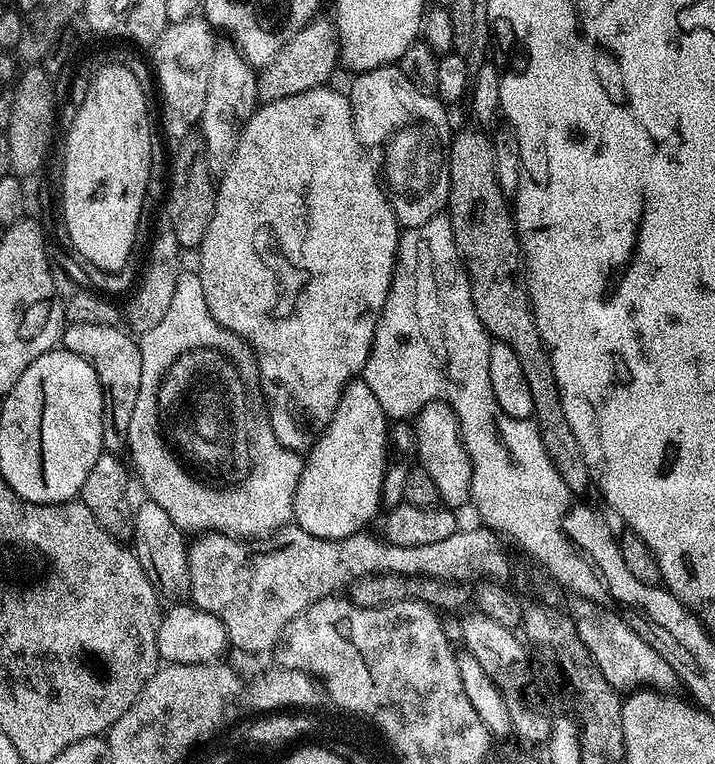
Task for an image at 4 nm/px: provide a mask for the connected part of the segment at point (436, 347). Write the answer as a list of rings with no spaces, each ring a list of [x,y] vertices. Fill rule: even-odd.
[[[411,230],[401,231],[398,259],[392,285],[376,321],[376,337],[368,354],[362,378],[378,398],[389,421],[415,417],[431,400],[452,398],[457,385],[447,384],[442,375],[440,328],[436,328],[436,296],[427,269],[427,251]]]

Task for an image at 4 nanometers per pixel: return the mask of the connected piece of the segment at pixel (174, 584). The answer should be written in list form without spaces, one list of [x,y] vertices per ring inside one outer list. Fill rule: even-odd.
[[[147,498],[141,499],[141,504],[137,503],[132,517],[132,535],[130,537],[131,547],[134,549],[138,562],[142,562],[142,570],[152,583],[156,585],[159,595],[169,601],[176,602],[189,595],[190,574],[188,570],[188,545],[189,541],[184,540],[185,533],[158,506],[158,502]]]

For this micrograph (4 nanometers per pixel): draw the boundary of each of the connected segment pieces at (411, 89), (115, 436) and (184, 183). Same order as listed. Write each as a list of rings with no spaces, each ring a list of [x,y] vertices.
[[[399,66],[375,68],[369,72],[359,73],[352,84],[352,92],[347,93],[352,104],[352,121],[360,143],[365,146],[380,146],[380,136],[388,136],[400,120],[408,116],[450,116],[449,109],[436,99],[435,95],[418,90],[402,74]]]
[[[94,322],[69,323],[62,337],[63,347],[86,358],[94,366],[104,389],[104,446],[108,450],[123,449],[128,431],[132,404],[138,402],[138,386],[142,382],[142,354],[139,343],[116,324]]]
[[[189,134],[181,137],[175,145],[176,153],[172,156],[172,173],[168,176],[168,220],[167,223],[172,228],[181,249],[199,249],[202,238],[206,234],[206,226],[210,226],[210,218],[214,214],[216,205],[216,184],[214,183],[214,173],[208,165],[208,151],[203,136],[199,134]]]

